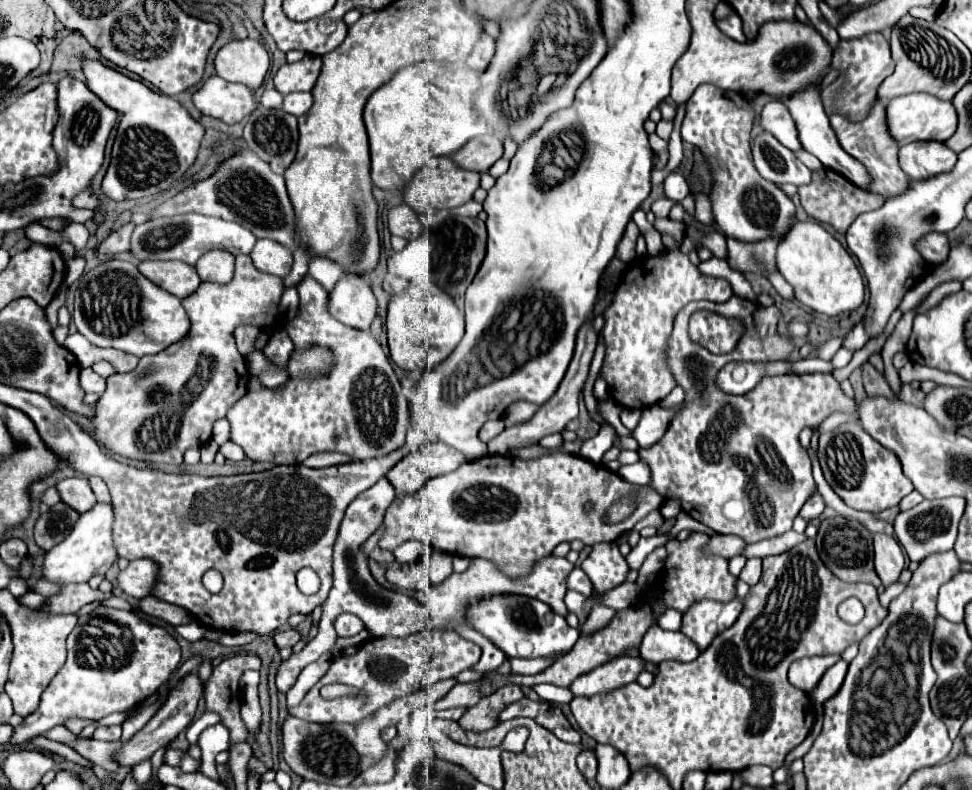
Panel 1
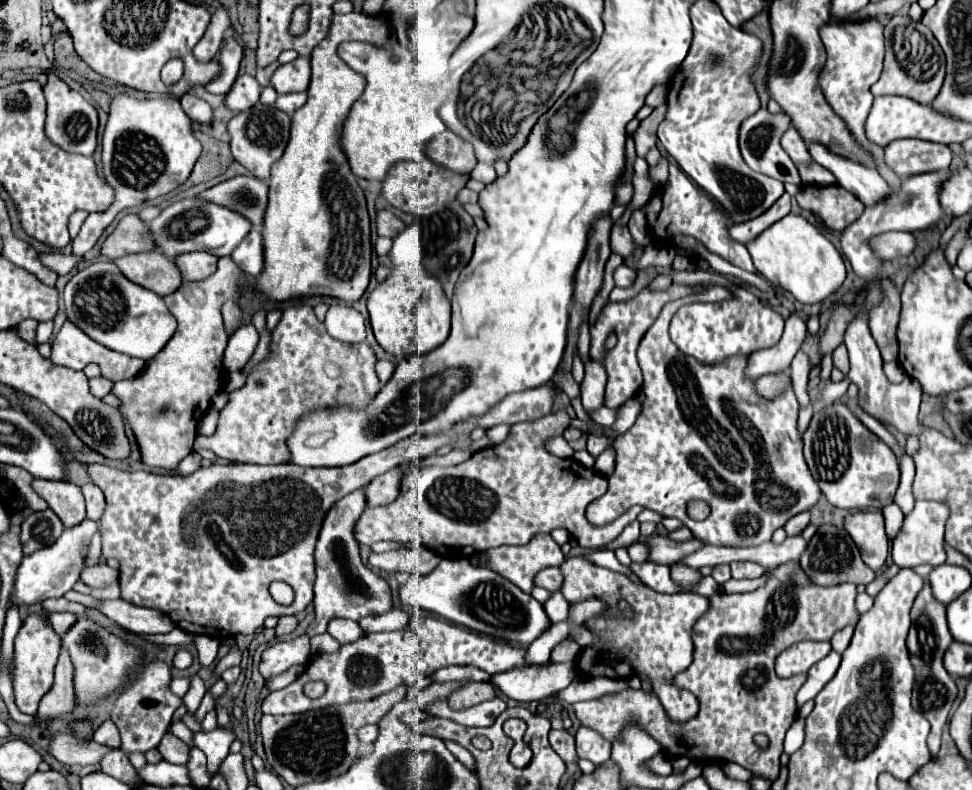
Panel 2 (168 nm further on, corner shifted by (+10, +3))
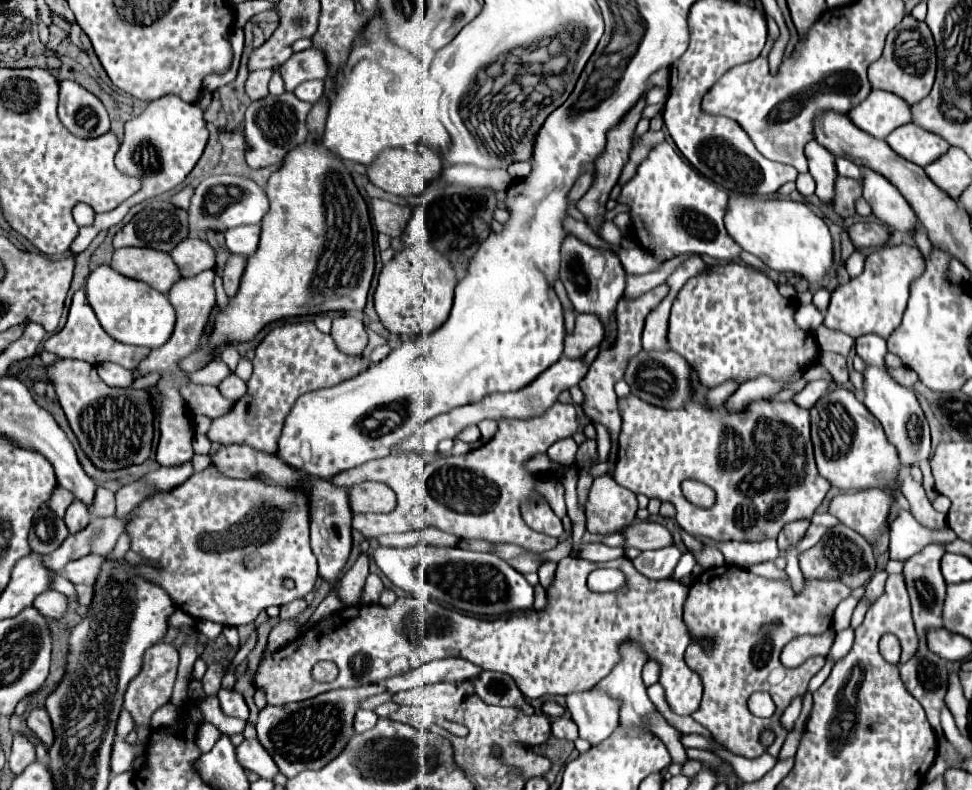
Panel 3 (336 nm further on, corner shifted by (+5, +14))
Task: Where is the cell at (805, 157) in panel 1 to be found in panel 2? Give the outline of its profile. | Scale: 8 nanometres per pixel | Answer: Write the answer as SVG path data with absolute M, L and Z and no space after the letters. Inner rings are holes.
M806 162L806 164L798 164L800 176L802 176L802 184L820 184L820 186L830 186L836 182L834 174L828 172L824 166L816 164L816 162Z

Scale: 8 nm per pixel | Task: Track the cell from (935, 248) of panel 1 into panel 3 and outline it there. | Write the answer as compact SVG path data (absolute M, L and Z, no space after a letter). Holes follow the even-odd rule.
M855 223L847 229L847 233L849 233L849 239L855 245L855 249L881 247L889 239L887 229L881 223Z

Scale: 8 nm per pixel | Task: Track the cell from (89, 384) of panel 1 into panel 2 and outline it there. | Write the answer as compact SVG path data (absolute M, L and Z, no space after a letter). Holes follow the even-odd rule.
M100 376L100 378L90 378L88 384L90 384L90 392L92 392L94 396L98 396L98 398L106 396L106 394L110 392L110 388L112 388L112 382L106 380L104 376Z

